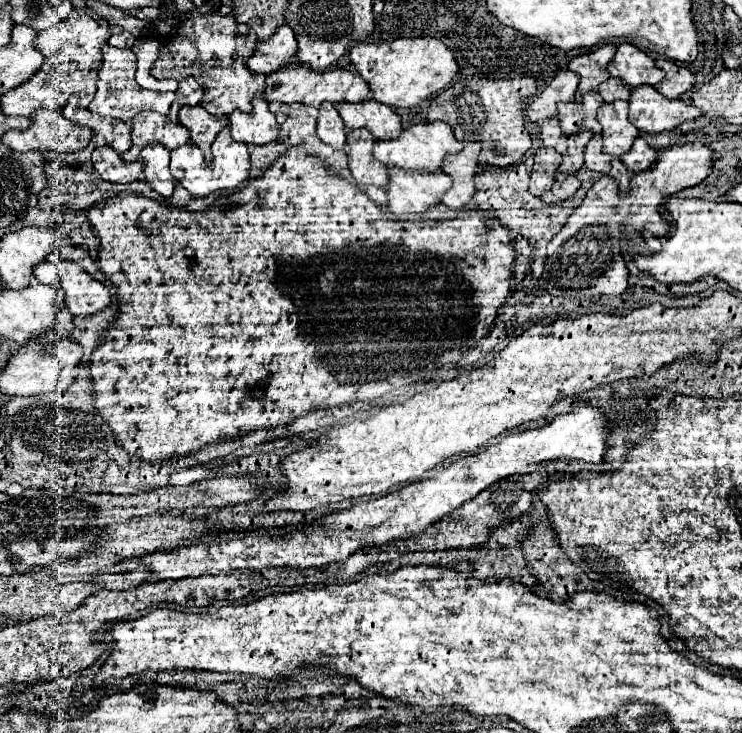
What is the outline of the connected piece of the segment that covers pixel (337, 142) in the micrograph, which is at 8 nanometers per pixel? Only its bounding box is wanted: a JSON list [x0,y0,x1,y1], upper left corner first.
[316,103,346,149]

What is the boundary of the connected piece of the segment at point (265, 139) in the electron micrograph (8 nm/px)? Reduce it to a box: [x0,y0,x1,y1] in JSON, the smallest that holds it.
[228,93,278,145]

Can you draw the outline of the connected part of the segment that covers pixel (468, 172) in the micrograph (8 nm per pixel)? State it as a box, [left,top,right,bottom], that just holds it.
[440,143,480,207]

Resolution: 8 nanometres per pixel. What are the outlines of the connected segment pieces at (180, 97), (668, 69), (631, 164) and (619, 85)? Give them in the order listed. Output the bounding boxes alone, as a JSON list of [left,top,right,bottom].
[[168,77,204,121],[656,59,694,99],[622,137,656,173],[596,77,632,103]]

